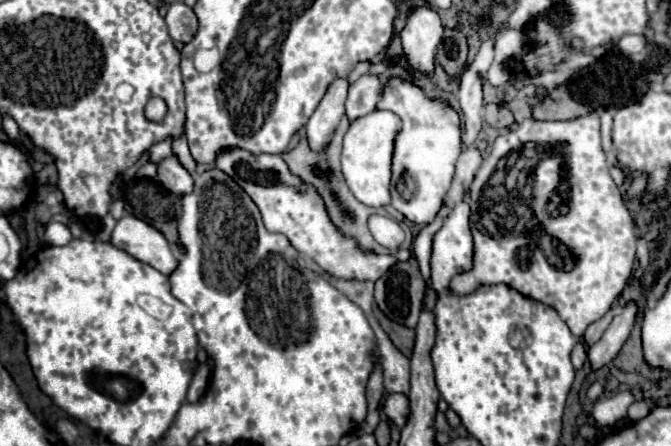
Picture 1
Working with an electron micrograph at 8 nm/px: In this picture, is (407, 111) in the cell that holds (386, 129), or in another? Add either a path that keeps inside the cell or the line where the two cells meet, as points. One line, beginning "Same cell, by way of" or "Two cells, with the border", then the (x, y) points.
Two cells, with the border (375, 110), (391, 111), (401, 121), (400, 130), (394, 139), (391, 162), (391, 185), (389, 188), (391, 207)

